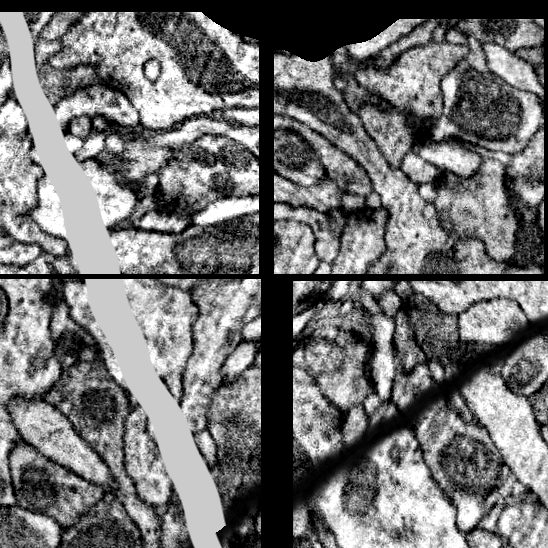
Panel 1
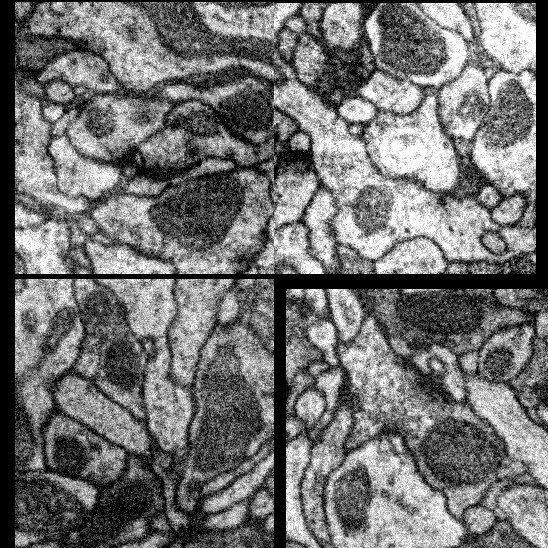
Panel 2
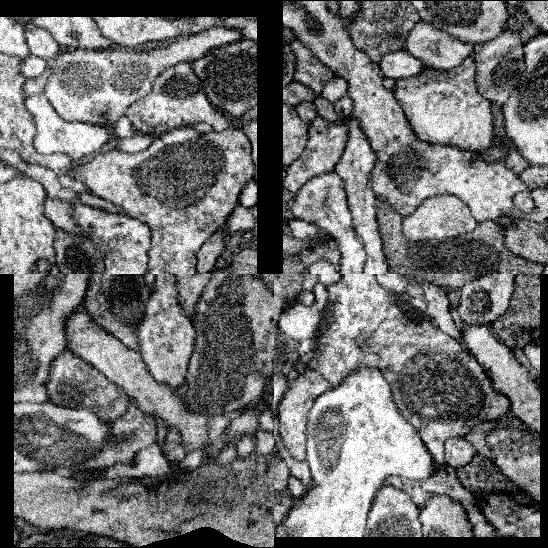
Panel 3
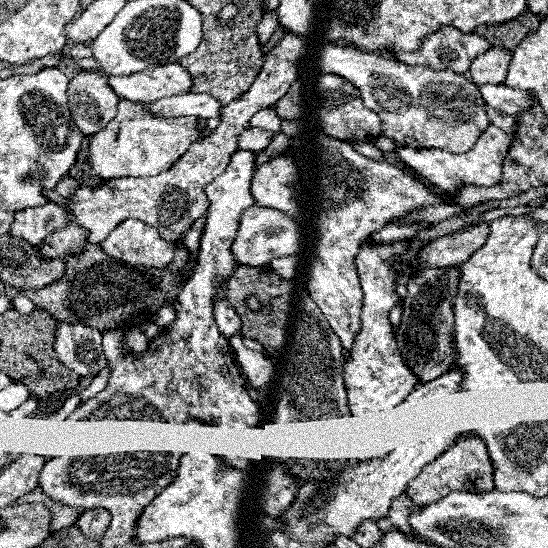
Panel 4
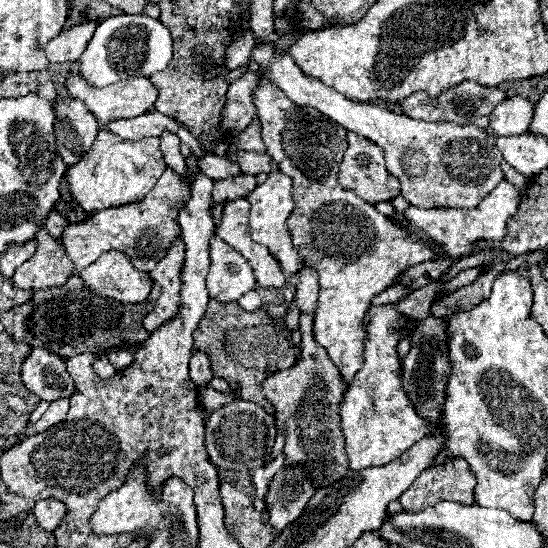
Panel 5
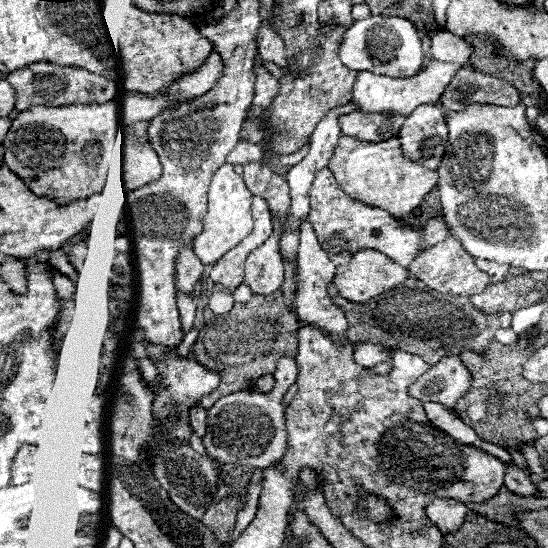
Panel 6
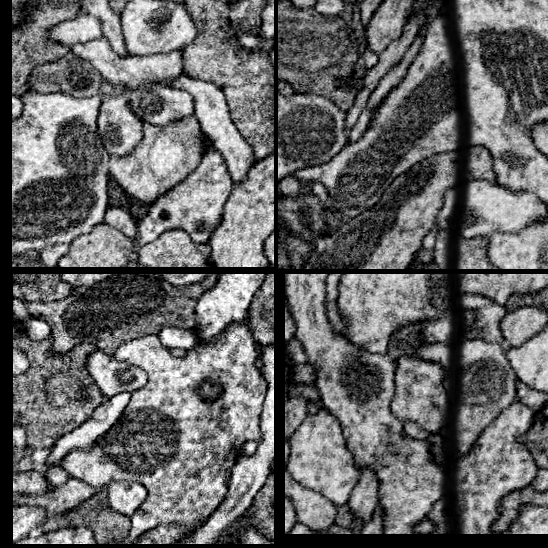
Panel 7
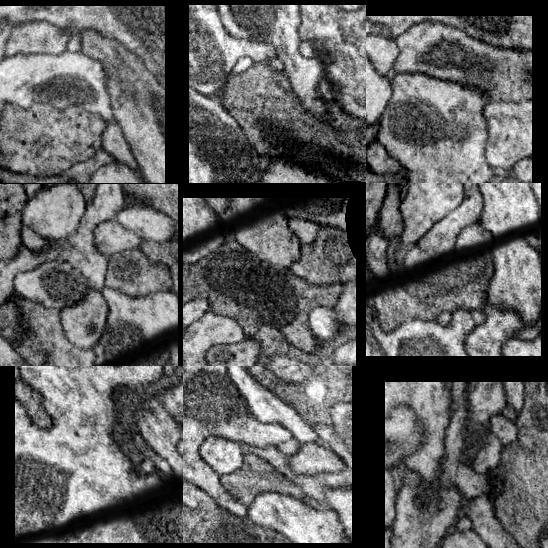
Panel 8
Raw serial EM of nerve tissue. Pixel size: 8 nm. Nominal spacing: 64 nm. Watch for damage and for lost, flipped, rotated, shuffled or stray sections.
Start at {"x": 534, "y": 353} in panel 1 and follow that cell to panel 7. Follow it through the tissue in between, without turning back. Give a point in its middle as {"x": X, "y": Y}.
{"x": 112, "y": 377}

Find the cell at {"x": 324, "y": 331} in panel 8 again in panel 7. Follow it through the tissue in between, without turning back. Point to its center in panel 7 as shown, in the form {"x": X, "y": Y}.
{"x": 38, "y": 331}

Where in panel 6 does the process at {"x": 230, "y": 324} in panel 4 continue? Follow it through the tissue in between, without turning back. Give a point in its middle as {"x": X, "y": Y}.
{"x": 245, "y": 430}

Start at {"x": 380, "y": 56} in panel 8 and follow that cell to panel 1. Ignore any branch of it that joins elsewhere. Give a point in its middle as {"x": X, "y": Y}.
{"x": 81, "y": 127}

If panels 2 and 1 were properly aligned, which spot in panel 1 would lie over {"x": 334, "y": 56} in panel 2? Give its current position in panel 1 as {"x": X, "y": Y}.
{"x": 406, "y": 112}

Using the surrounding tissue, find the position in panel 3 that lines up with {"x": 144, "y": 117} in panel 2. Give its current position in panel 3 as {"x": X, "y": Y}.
{"x": 127, "y": 76}

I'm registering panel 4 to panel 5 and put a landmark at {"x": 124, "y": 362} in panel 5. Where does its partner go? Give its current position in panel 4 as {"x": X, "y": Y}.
{"x": 155, "y": 330}

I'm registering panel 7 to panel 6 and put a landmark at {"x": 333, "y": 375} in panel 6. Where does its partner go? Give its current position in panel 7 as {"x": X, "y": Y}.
{"x": 219, "y": 356}

